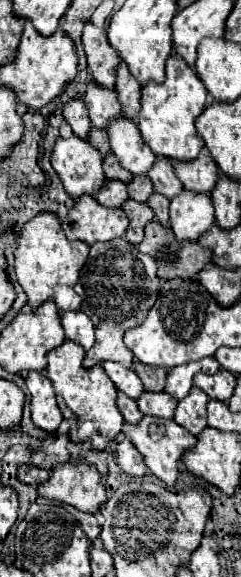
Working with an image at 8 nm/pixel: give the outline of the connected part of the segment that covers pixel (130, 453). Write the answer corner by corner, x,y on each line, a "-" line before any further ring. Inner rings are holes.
130,441
118,443
116,451
118,451
118,465
122,467
124,473
128,473
132,477
144,477
148,473
148,467
146,467
140,451

